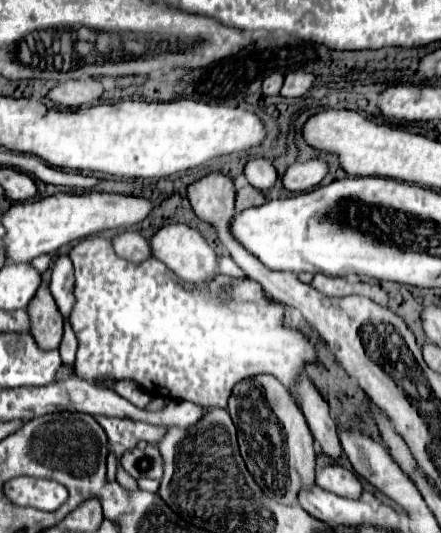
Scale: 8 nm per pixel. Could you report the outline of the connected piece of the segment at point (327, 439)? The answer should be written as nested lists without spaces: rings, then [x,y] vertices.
[[[306,375],[300,377],[294,391],[302,397],[302,411],[304,411],[304,417],[308,421],[308,427],[310,427],[314,439],[320,443],[322,451],[328,457],[338,459],[342,455],[342,447],[340,447],[336,423],[328,413],[326,401],[322,399],[318,389],[314,387],[314,383]]]

